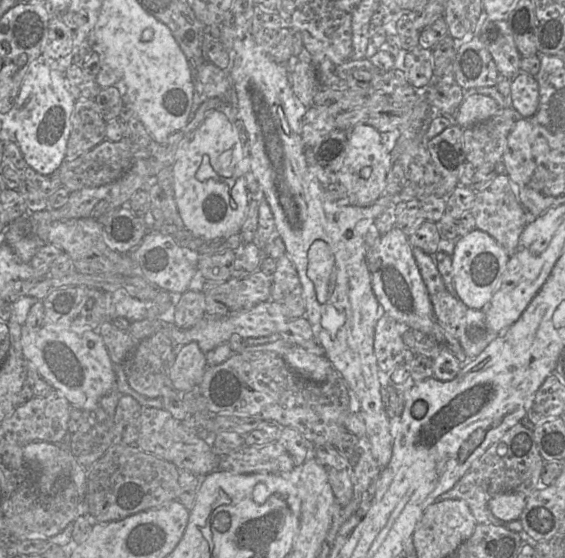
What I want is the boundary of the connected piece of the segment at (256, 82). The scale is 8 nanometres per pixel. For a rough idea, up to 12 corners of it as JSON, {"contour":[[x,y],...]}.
{"contour":[[232,53],[236,130],[381,469],[393,435],[366,236],[305,158],[289,71]]}

